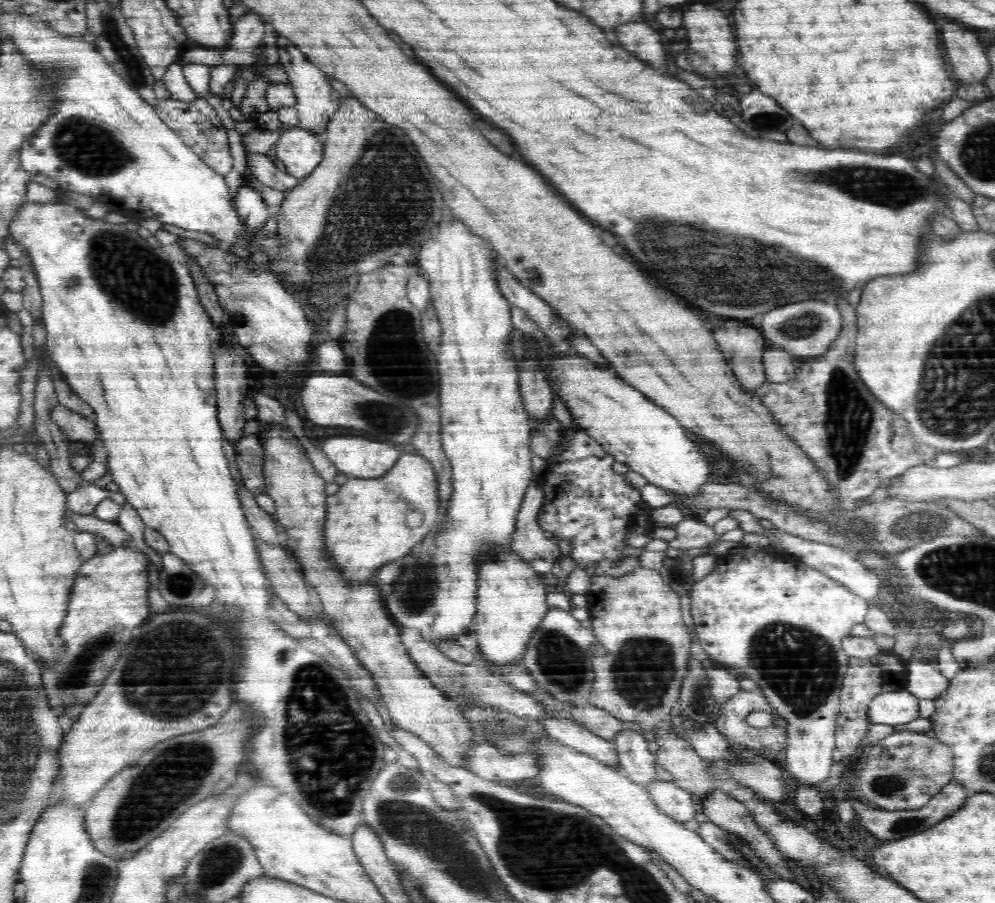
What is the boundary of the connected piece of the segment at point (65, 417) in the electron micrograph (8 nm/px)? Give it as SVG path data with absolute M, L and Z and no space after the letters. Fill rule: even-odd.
M58 405L51 411L51 417L62 430L62 434L72 441L80 441L87 446L100 438L95 421L83 418L64 406Z

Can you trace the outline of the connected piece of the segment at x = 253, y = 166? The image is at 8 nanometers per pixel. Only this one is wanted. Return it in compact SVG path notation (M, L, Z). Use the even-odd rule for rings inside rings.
M247 152L247 167L250 167L251 174L255 176L262 184L290 192L292 188L298 186L299 179L294 175L283 172L274 166L272 153L258 154L256 152Z

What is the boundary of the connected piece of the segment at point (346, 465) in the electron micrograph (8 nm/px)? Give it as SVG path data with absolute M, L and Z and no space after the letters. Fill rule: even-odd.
M334 436L322 444L322 450L339 472L369 479L382 476L396 464L404 451L398 448L402 450L402 446L360 436Z

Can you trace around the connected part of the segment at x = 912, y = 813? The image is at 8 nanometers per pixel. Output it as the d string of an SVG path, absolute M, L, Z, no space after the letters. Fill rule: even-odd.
M952 781L945 788L942 788L938 794L935 794L928 804L918 809L890 811L871 806L858 798L852 798L850 801L853 804L855 814L862 821L861 824L872 836L883 841L893 841L906 838L907 836L914 836L918 832L924 832L924 830L943 822L947 817L963 808L963 801L969 795L969 790L964 788L962 784L956 784Z

